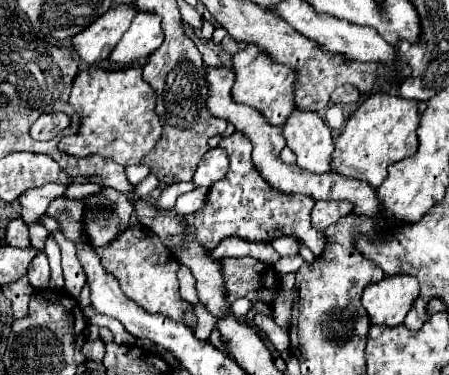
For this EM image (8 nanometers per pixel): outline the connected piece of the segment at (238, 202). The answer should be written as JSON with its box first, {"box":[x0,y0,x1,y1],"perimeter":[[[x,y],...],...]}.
{"box":[185,131,327,257],"perimeter":[[[235,131],[231,137],[225,137],[219,147],[229,157],[229,171],[223,179],[209,187],[203,209],[185,215],[185,225],[195,233],[193,239],[197,239],[203,247],[211,249],[217,247],[219,241],[225,237],[241,237],[245,241],[255,243],[271,243],[279,237],[293,237],[307,245],[315,253],[315,257],[319,257],[325,251],[327,237],[315,231],[309,223],[313,199],[299,193],[287,195],[273,189],[255,169],[251,159],[251,139],[247,139],[247,135],[243,135],[241,131]]]}

